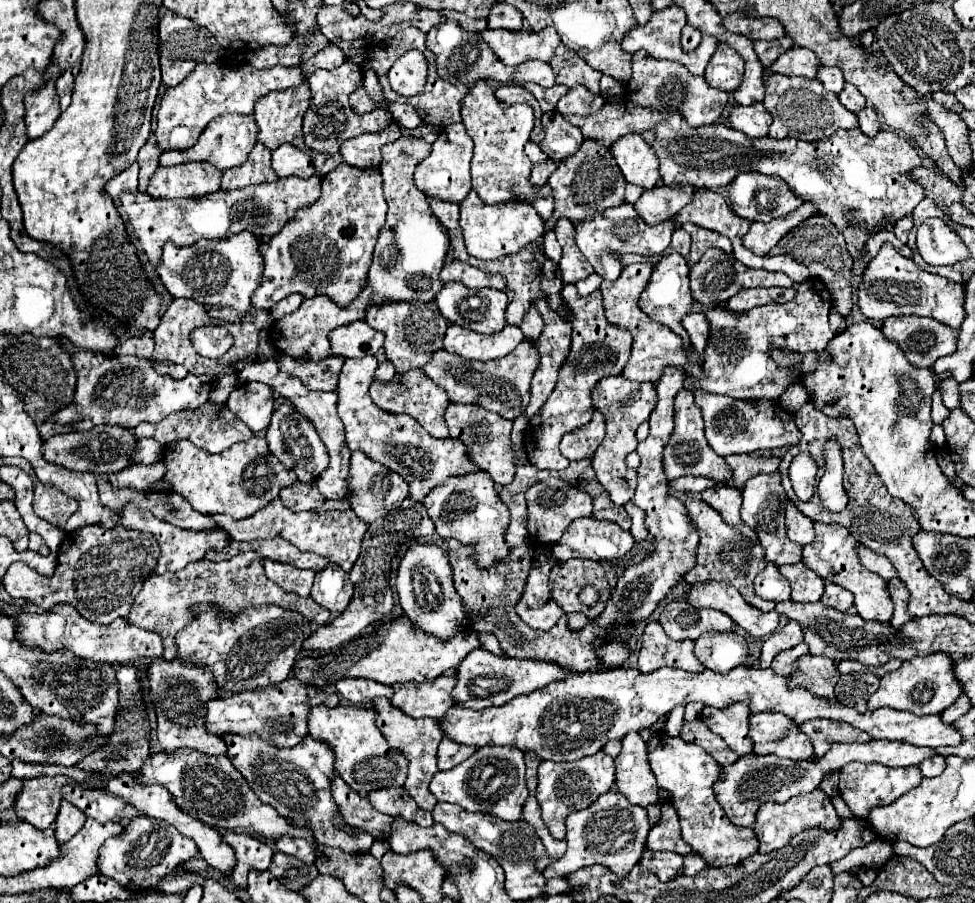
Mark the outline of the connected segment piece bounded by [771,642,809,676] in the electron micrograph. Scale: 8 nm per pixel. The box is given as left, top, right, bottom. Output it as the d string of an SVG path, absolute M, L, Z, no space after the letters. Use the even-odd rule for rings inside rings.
M801 642L801 644L797 644L795 648L777 654L777 660L773 660L771 668L773 668L777 674L781 674L781 676L789 676L789 674L795 672L795 662L801 658L801 654L807 654L807 652L809 652L807 644Z

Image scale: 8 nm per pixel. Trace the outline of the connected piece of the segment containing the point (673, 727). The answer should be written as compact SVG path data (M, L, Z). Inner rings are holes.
M679 705L669 713L664 728L664 732L666 733L667 729L667 734L669 734L669 736L679 737L684 722L684 709L685 705Z

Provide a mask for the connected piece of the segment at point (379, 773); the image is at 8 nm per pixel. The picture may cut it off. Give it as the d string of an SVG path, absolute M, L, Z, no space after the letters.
M313 706L309 710L309 736L325 742L335 754L335 772L355 792L371 792L387 786L403 786L407 762L399 750L389 748L385 736L375 726L377 712L361 706Z

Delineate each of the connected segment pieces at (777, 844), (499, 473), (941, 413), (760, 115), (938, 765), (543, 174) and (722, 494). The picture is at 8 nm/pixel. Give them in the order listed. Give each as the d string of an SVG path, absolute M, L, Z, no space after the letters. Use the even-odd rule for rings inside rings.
M815 788L813 792L801 794L797 798L791 798L783 804L777 804L777 802L761 804L761 808L757 812L757 822L753 828L759 838L759 854L769 854L777 848L783 848L785 844L789 844L789 840L793 836L797 836L799 832L809 830L809 828L821 828L827 832L837 832L837 828L841 828L841 820L831 804L831 798L821 788Z
M449 404L447 414L445 414L451 438L457 438L465 444L469 458L485 472L489 472L491 480L495 484L509 484L515 474L515 464L513 464L513 454L511 454L511 426L513 422L501 418L495 412L489 412L481 406L467 406L467 404Z
M939 390L933 394L933 412L931 412L931 416L933 416L933 424L937 424L937 426L941 426L945 422L945 416L949 416L949 410L941 402Z
M755 102L749 106L735 106L729 116L731 128L743 132L749 138L767 136L771 122L773 122L773 118L769 116L763 102Z
M935 754L935 756L927 758L927 760L923 760L919 768L921 768L923 776L927 776L927 778L933 778L933 776L941 774L941 772L947 768L947 762L945 762L945 758L943 758L943 756Z
M545 160L545 162L539 162L539 164L533 164L531 168L531 184L535 188L541 188L541 184L547 182L547 178L557 170L557 162L553 160Z
M717 484L713 488L707 488L701 492L701 498L711 504L727 524L733 524L739 528L747 538L755 540L755 532L741 520L739 506L741 506L741 490L731 484Z

